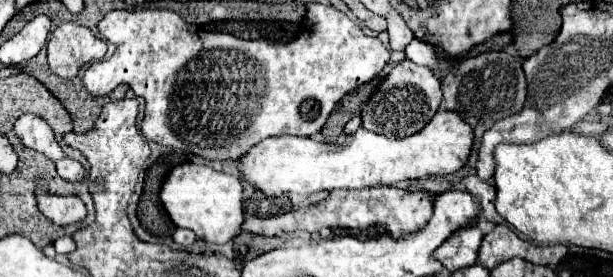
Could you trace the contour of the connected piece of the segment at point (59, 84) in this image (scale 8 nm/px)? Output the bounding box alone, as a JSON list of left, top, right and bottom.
[17,48,105,132]

